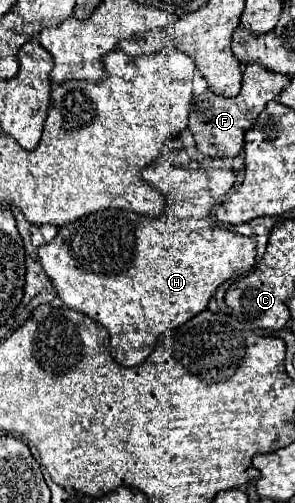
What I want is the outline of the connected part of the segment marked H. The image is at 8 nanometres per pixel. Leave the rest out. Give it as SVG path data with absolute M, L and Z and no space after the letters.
M168 161L152 163L142 169L142 179L156 187L166 199L166 213L160 219L144 217L134 211L106 209L90 213L78 221L72 221L58 229L58 235L38 247L40 263L46 275L54 281L58 297L80 313L90 315L104 325L110 333L112 357L120 365L138 365L154 349L158 335L166 331L166 325L182 325L200 313L214 291L228 279L246 275L256 259L256 241L238 233L232 233L220 225L212 225L212 207L228 193L236 181L232 169L184 169L174 167Z

